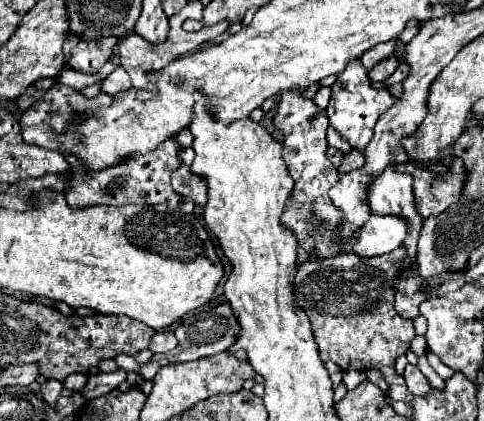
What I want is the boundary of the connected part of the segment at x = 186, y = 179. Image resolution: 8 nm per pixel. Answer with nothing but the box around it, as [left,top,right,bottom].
[172,165,206,205]

